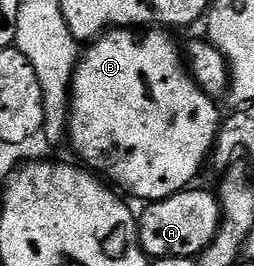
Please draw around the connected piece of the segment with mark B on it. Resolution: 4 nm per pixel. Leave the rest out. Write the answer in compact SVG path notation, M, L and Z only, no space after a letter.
M113 28L100 35L81 53L76 71L70 83L70 109L68 111L68 133L66 135L67 145L72 145L72 150L81 158L89 171L95 172L101 179L107 180L113 187L119 188L125 195L133 194L136 198L144 198L145 203L157 202L163 198L169 198L179 192L179 190L189 189L192 182L200 174L204 162L209 161L214 147L218 142L218 135L222 125L222 113L217 103L193 80L188 73L185 55L176 47L176 42L171 38L171 33L160 28L152 28L147 32L137 32L132 28Z

